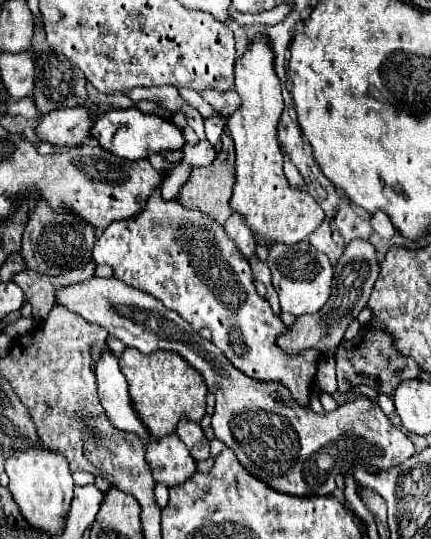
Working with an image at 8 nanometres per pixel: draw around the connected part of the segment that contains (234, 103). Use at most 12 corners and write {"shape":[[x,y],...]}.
{"shape":[[204,90],[202,98],[224,118],[236,112],[236,90]]}

